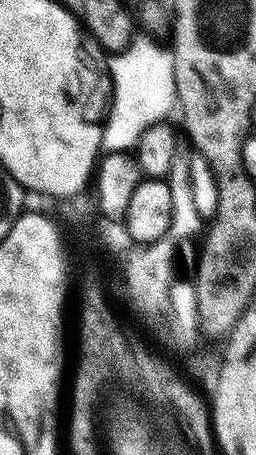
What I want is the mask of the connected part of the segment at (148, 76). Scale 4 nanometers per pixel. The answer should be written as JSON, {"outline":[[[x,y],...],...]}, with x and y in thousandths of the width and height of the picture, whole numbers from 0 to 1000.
{"outline":[[[520,84],[480,112],[441,119],[418,132],[414,156],[430,167],[430,233],[406,270],[410,334],[512,334],[570,284],[605,270],[637,270],[680,244],[688,180],[672,149],[672,123],[594,86]]]}

